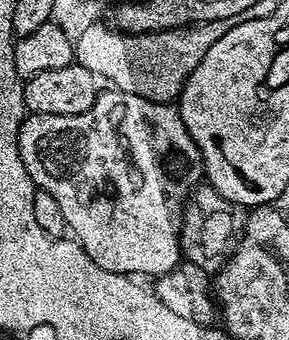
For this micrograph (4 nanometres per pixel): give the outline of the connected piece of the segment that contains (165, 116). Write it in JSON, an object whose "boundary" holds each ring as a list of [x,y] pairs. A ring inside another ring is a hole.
{"boundary":[[[107,91],[97,95],[86,114],[25,115],[16,135],[18,154],[37,189],[46,191],[58,202],[67,231],[95,264],[123,276],[139,274],[155,278],[181,263],[182,205],[201,179],[200,151],[171,103],[159,104],[138,94]],[[107,184],[112,187],[113,200],[96,200]]]}

